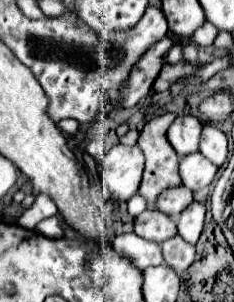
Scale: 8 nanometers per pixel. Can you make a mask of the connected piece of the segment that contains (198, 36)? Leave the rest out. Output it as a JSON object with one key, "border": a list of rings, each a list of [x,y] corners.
{"border":[[[203,23],[195,33],[193,33],[193,41],[195,41],[195,45],[199,45],[199,47],[209,47],[209,45],[213,45],[213,39],[217,37],[217,27],[213,27],[211,23]]]}

